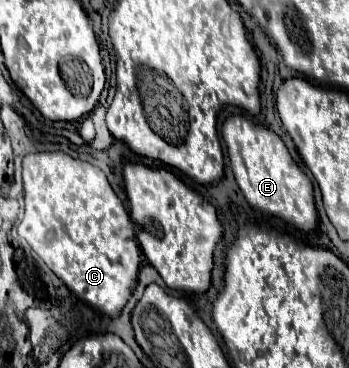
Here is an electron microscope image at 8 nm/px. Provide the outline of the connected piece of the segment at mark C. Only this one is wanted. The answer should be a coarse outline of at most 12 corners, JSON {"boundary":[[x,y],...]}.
{"boundary":[[28,153],[16,229],[80,299],[118,317],[134,225],[106,175]]}

